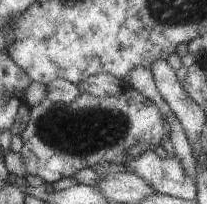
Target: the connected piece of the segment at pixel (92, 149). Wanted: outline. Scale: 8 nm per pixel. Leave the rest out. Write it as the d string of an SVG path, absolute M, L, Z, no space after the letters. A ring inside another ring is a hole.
M127 89L125 93L97 97L87 93L79 93L69 103L54 103L45 97L38 105L30 108L29 123L21 133L23 149L21 149L22 165L27 175L39 176L43 183L52 184L62 178L75 176L83 168L92 168L99 163L123 164L131 155L142 149L161 149L165 141L171 137L171 123L153 101L149 101L139 90Z

